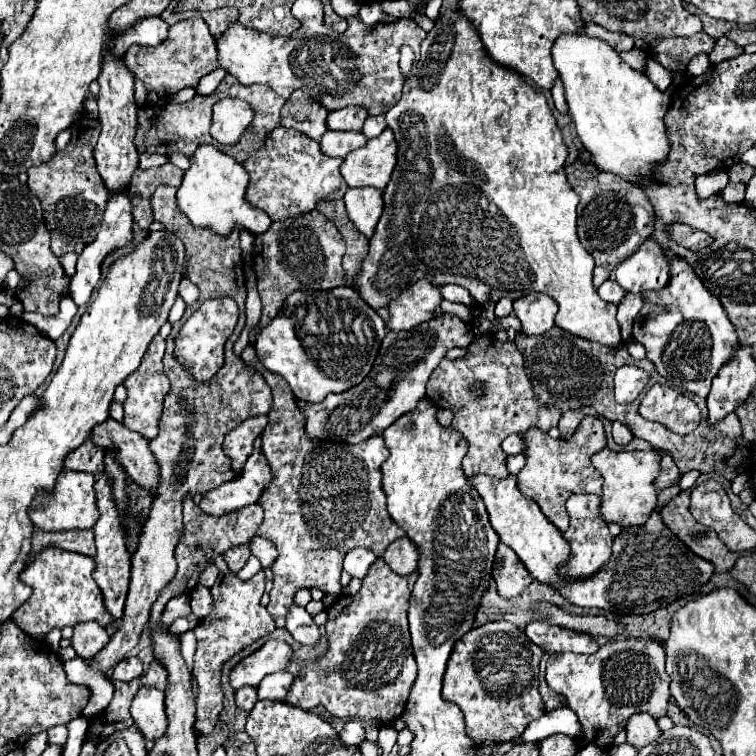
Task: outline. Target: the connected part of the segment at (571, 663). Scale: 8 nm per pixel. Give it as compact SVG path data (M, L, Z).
M617 639L605 643L593 655L575 655L575 653L553 653L547 659L547 685L567 697L567 705L577 713L583 735L577 737L579 749L587 743L595 743L601 749L611 745L611 739L625 727L627 717L633 713L651 713L655 719L663 717L667 711L667 701L671 699L669 693L669 675L665 673L665 649L655 645L653 641L639 641L639 639Z

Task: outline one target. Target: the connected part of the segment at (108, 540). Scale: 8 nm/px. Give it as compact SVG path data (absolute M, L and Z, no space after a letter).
M105 475L101 479L97 479L95 491L97 491L97 507L99 507L101 517L95 523L95 527L93 527L93 531L95 531L95 543L97 543L93 579L95 579L95 583L99 585L99 589L103 593L105 607L111 613L111 617L123 617L123 605L125 605L125 597L127 597L127 589L129 589L131 553L127 551L125 531L121 527L121 519L119 519L119 513L117 513L115 503L113 503L113 495L111 495L111 489L109 489L109 479Z

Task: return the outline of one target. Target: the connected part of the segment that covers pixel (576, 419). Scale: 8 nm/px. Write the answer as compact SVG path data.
M575 409L575 411L567 411L567 413L563 413L563 417L561 417L561 421L559 421L559 431L561 431L561 437L563 439L567 439L567 437L571 437L573 433L575 433L575 429L577 429L577 425L581 423L581 419L585 417L585 413L583 411L579 411L579 409Z

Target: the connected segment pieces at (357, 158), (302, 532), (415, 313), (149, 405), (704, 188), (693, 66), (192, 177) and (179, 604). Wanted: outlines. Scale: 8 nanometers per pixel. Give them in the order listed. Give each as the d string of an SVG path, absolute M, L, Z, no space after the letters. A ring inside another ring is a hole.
M387 127L379 137L369 139L367 145L349 153L341 167L341 175L349 187L385 189L395 169L397 141Z
M247 347L241 359L259 371L273 389L273 409L269 411L269 423L263 431L263 453L275 479L259 497L265 519L257 535L273 541L279 551L279 557L271 565L275 585L267 611L277 627L283 627L285 613L289 605L293 605L297 589L319 587L325 595L341 595L339 575L349 549L365 547L375 555L383 555L387 545L405 533L389 517L385 493L381 491L381 463L389 457L383 437L375 435L359 445L311 441L305 431L299 401L283 377L263 369L253 347ZM275 391L279 393L275 395Z
M421 279L407 287L395 301L389 305L387 329L391 331L409 331L423 321L435 317L435 309L441 303L441 293L427 279Z
M157 335L151 345L147 347L147 353L141 359L141 365L137 367L137 371L133 371L127 381L127 399L123 403L125 407L125 419L123 425L131 431L141 433L145 439L155 439L159 433L159 417L161 417L161 409L163 409L163 397L169 393L169 381L163 373L163 353L165 353L165 339L161 335Z
M713 171L709 175L701 175L695 181L695 189L699 189L699 197L711 197L719 193L729 183L727 171Z
M699 54L695 56L687 65L686 71L691 76L699 76L705 73L709 67L711 66L711 62L709 61L709 57L706 54Z
M199 145L199 149L195 149L195 153L189 157L189 163L191 165L177 189L177 205L193 225L203 225L223 235L229 235L235 225L255 235L269 229L271 219L261 209L255 209L245 201L243 195L249 175L233 157L225 155L213 145Z
M179 595L179 597L175 597L175 599L171 599L167 603L159 623L161 623L161 627L169 627L177 617L187 617L189 613L191 613L191 609L189 609L189 595Z

